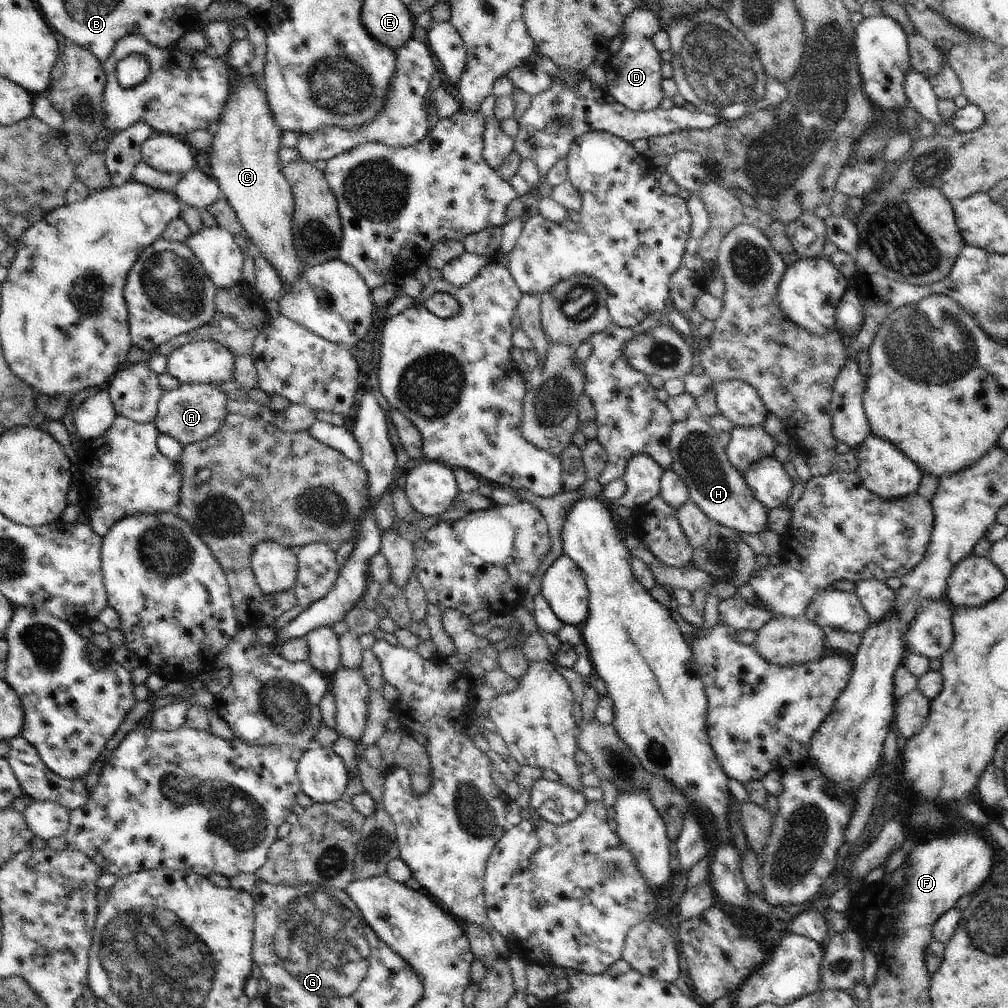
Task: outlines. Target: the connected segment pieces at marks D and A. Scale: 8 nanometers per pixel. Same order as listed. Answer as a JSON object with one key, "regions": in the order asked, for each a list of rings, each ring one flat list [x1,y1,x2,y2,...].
{"regions":[[[636,7,624,19,621,26,623,41,620,50,612,54,604,68,607,74,605,88,616,101,630,110,649,111,664,102,664,92,660,85,663,80,660,69,661,52,652,43,652,36,661,29,656,14]],[[181,384,176,390,163,392,157,406,154,420,160,434,176,439,180,444,189,445,211,437,221,422,230,414,225,408,230,400,224,392,212,385]]]}

